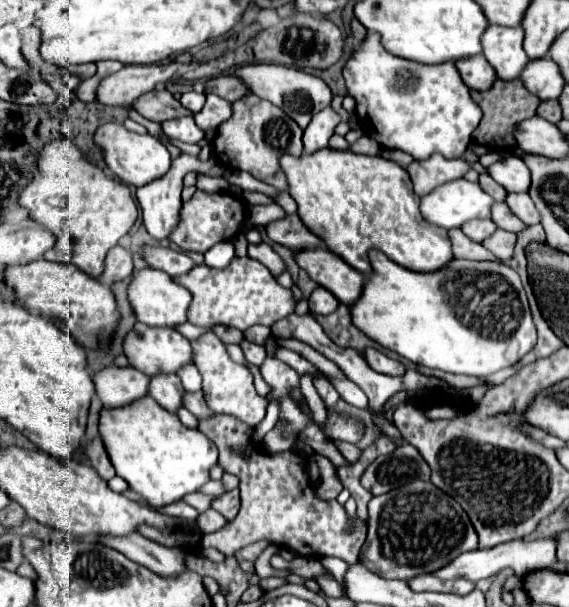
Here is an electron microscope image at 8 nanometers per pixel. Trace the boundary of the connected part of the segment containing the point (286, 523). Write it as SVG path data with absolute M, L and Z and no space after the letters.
M214 414L210 418L198 420L198 430L204 432L220 450L218 464L224 472L238 476L242 508L238 516L218 532L206 534L202 540L204 548L218 548L226 556L242 546L258 540L268 540L278 546L292 548L298 556L324 558L336 556L354 564L358 560L360 548L366 540L366 522L358 520L354 532L344 532L348 522L344 506L336 500L322 500L316 494L306 470L306 458L296 450L286 450L270 454L258 448L252 440L254 428L230 414Z

